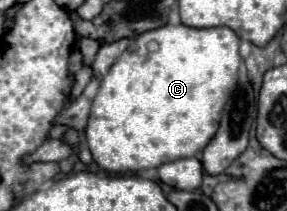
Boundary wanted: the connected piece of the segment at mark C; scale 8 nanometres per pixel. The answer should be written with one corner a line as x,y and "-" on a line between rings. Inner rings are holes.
179,24
139,34
103,76
93,100
85,130
93,160
109,172
127,172
201,154
219,128
221,110
237,82
239,62
239,36
227,26
189,28

